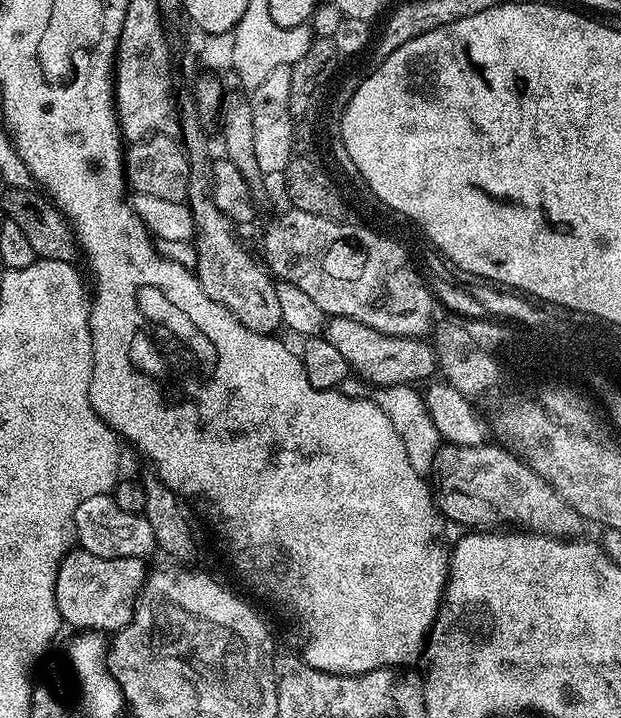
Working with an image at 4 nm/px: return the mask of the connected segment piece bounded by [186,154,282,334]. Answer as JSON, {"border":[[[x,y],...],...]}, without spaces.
{"border":[[[188,154],[188,163],[192,165],[192,173],[186,203],[192,209],[195,224],[195,275],[205,292],[231,310],[238,322],[245,324],[251,332],[275,333],[275,328],[280,328],[282,323],[273,277],[265,271],[258,260],[252,260],[251,254],[240,245],[239,238],[232,233],[232,221],[225,212],[218,210],[218,206],[212,201],[210,154]]]}

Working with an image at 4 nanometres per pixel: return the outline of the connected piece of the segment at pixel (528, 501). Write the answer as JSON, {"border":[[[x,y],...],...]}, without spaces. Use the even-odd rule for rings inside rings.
{"border":[[[486,442],[474,447],[444,444],[437,449],[434,465],[435,475],[438,474],[437,505],[441,515],[447,521],[452,520],[466,526],[465,528],[476,530],[502,525],[515,526],[529,534],[557,538],[568,538],[579,533],[576,531],[582,525],[581,516],[558,495],[551,485],[544,481],[519,455],[511,456],[506,449],[490,445]]]}

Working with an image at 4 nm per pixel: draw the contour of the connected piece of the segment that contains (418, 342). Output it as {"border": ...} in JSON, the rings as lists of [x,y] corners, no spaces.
{"border":[[[345,316],[331,317],[325,325],[324,335],[346,358],[349,369],[378,388],[396,384],[416,384],[418,380],[427,381],[437,373],[436,354],[427,339],[406,335],[388,336],[365,323],[356,322]]]}

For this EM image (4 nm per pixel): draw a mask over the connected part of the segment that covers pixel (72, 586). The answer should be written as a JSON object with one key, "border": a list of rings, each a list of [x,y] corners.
{"border":[[[81,548],[71,549],[64,556],[55,580],[55,602],[61,619],[76,630],[119,632],[133,620],[136,599],[148,572],[145,566],[140,559],[99,558]]]}

